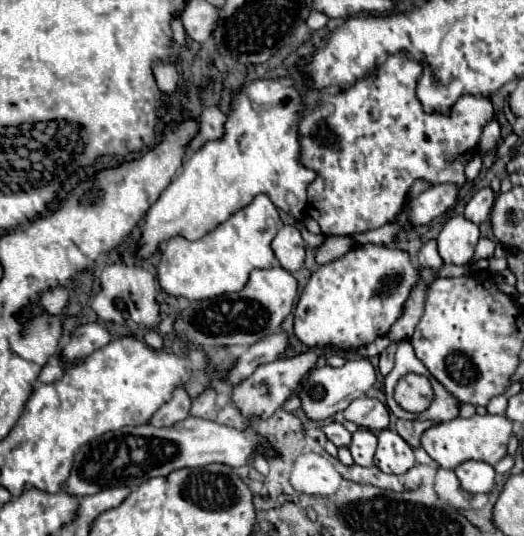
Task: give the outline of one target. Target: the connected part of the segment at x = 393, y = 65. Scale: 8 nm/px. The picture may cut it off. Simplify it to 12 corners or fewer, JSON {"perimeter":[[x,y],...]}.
{"perimeter":[[390,55],[298,125],[310,217],[356,235],[416,179],[466,183],[494,119],[416,99],[422,65]]}

